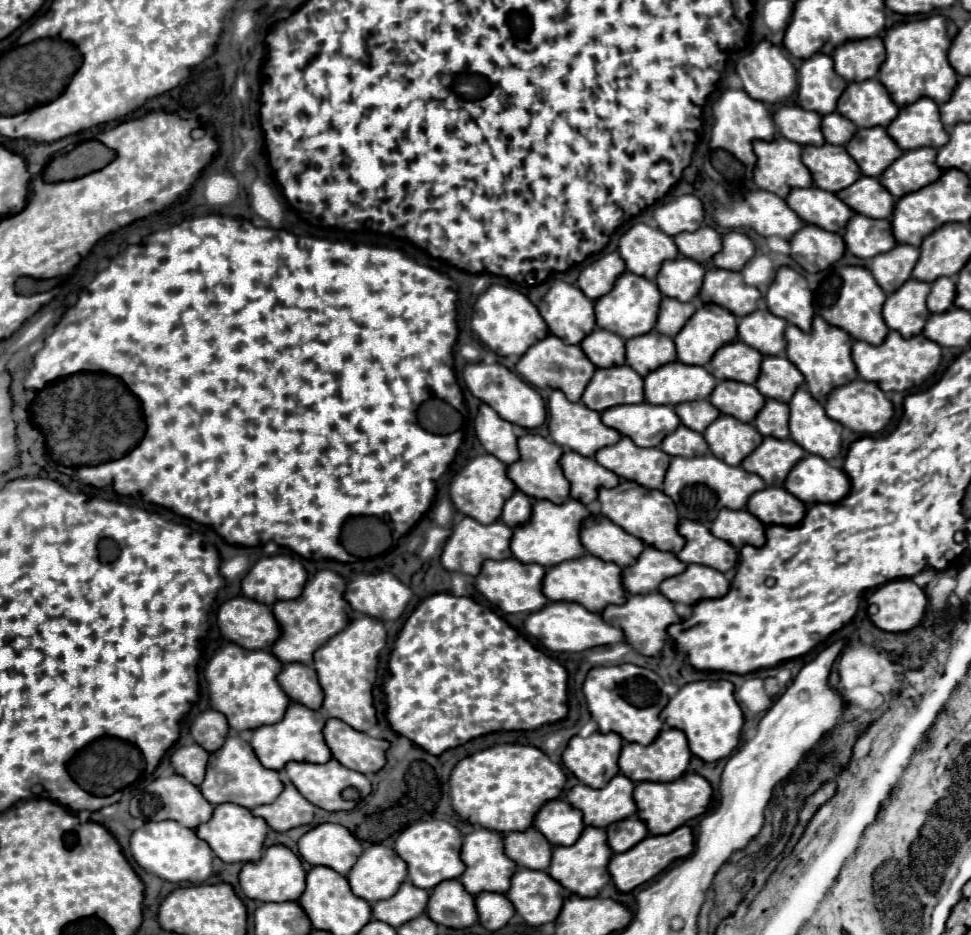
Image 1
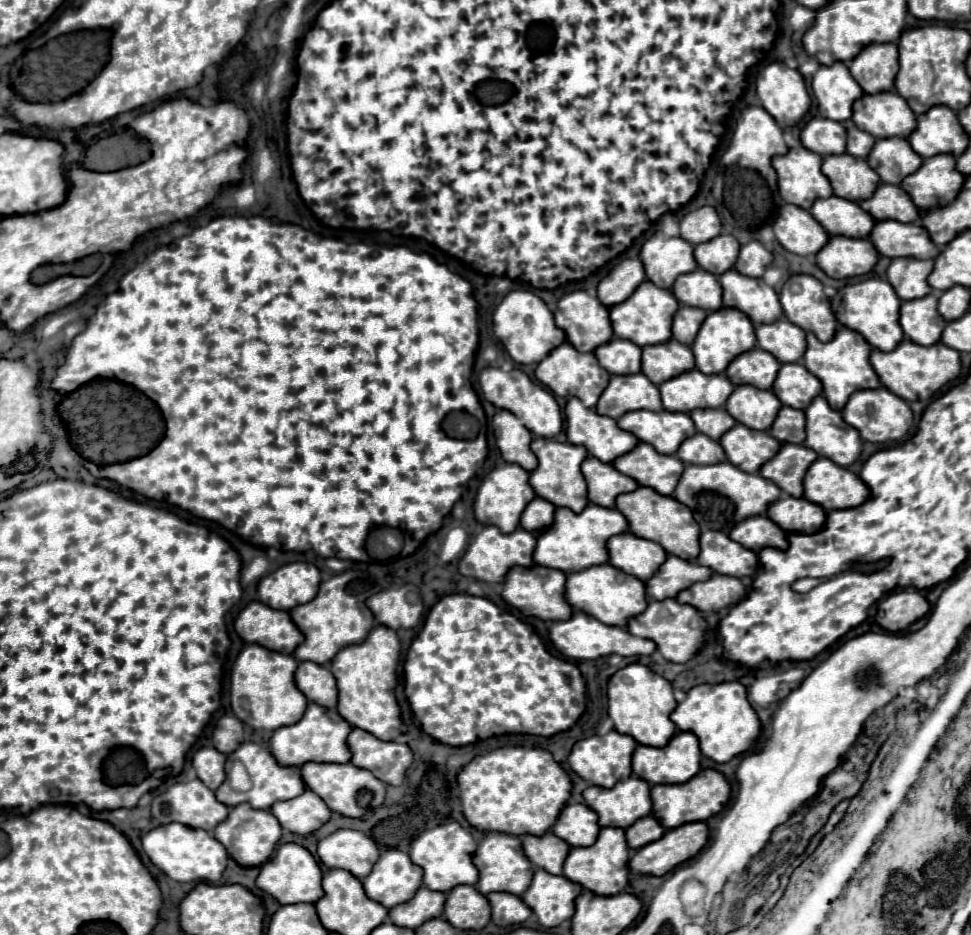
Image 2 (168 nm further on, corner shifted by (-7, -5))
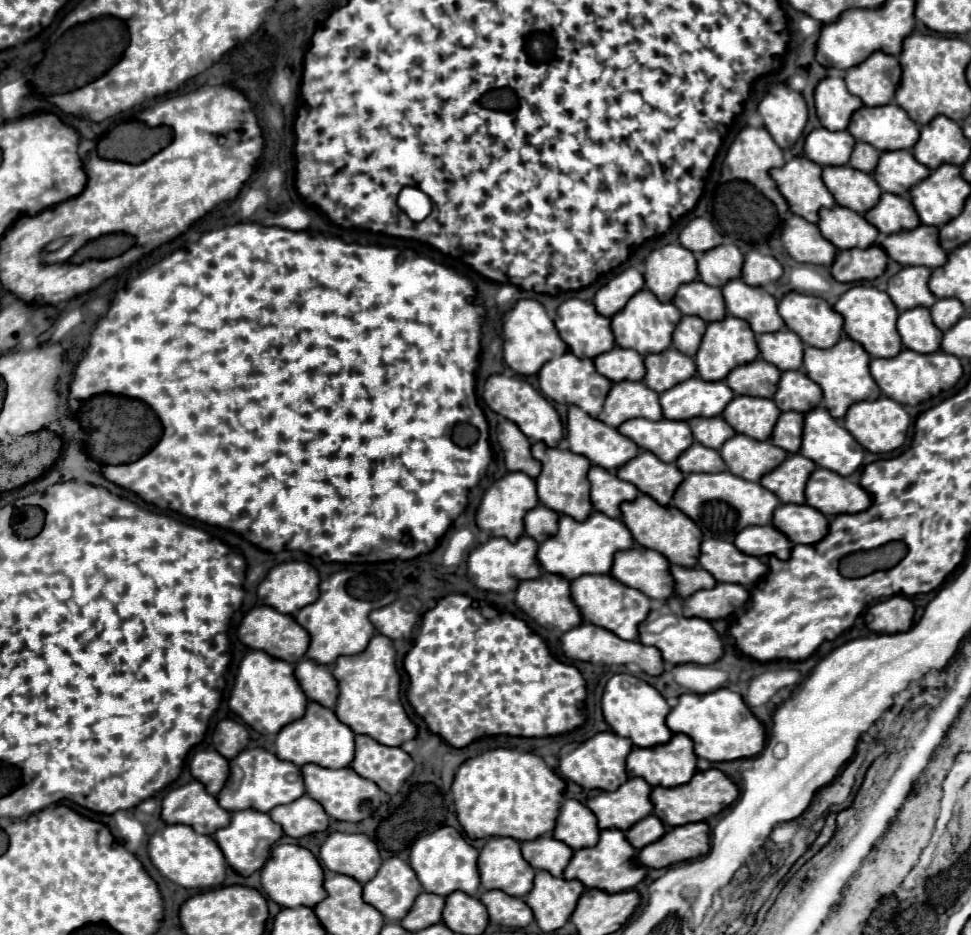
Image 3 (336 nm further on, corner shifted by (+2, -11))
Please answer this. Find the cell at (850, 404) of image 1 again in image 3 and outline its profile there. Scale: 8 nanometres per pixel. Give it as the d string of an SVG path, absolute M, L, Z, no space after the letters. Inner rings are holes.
M879 397L877 401L859 401L849 407L845 415L845 429L869 451L873 453L887 453L893 449L899 449L905 439L907 439L907 429L909 429L909 415L903 409L901 403L889 399L889 397Z

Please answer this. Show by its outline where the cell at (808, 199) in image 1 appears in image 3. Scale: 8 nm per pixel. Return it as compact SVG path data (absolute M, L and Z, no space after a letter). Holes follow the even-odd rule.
M835 207L835 209L821 209L819 211L819 231L825 239L829 239L837 249L867 249L875 245L879 231L859 213Z

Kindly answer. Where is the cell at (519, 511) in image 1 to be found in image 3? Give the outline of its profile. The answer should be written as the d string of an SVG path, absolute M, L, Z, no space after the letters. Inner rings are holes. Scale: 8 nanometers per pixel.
M537 505L525 517L525 533L535 541L543 543L545 539L551 539L557 533L557 519L559 519L557 511L545 505Z

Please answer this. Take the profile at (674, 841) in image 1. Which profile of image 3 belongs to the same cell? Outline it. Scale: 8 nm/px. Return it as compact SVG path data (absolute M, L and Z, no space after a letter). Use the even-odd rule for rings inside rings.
M705 821L687 823L667 831L657 843L641 849L639 863L651 869L697 859L709 853L709 825Z

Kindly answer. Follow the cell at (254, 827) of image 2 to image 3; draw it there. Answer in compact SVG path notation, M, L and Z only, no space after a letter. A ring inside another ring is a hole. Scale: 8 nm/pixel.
M245 809L245 811L235 811L231 815L231 823L215 833L215 841L219 843L227 863L243 877L249 877L251 873L259 871L265 865L265 859L269 859L273 843L283 835L283 829L279 823L275 823L267 813L255 811L255 809Z

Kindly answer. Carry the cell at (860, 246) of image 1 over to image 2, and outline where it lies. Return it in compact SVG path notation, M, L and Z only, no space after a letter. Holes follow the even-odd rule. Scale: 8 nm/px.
M876 221L868 237L882 257L930 257L938 255L938 247L930 245L926 229L918 223Z

